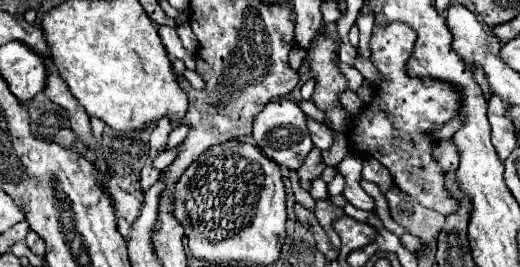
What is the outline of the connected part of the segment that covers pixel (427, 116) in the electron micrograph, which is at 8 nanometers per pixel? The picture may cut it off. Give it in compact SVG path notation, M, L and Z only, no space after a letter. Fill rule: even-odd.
M402 22L374 28L372 64L384 74L384 82L374 92L374 100L366 106L364 114L360 118L352 116L348 122L350 152L358 158L376 158L390 170L394 182L404 192L412 194L426 208L438 210L446 216L456 210L456 202L444 190L444 170L440 170L432 158L432 146L436 142L428 132L456 116L456 110L460 108L458 92L446 82L408 78L408 74L404 74L404 62L408 60L408 54L412 54L414 40L416 34L412 34L412 28Z

